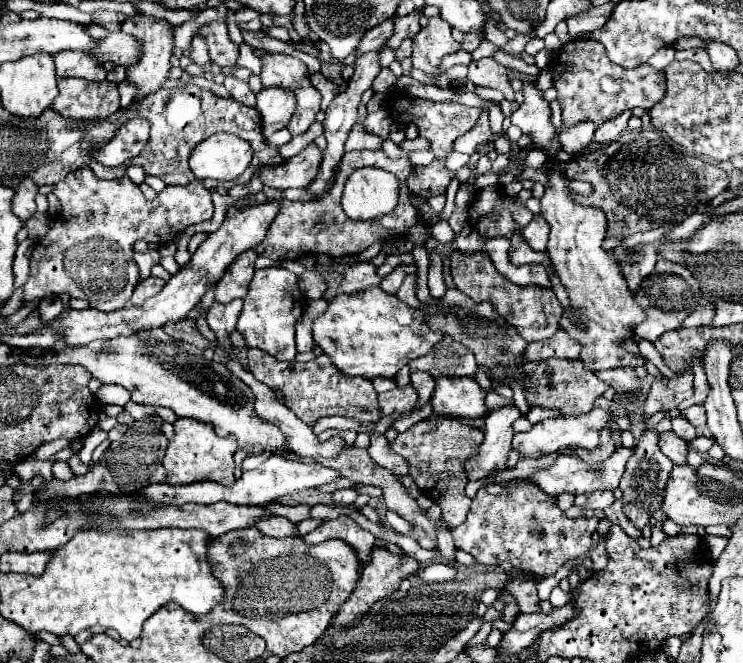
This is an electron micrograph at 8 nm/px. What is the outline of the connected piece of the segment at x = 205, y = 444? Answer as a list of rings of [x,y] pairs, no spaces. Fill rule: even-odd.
[[[177,419],[175,423],[175,439],[169,443],[163,467],[167,469],[167,483],[197,483],[197,481],[215,481],[221,485],[233,485],[235,483],[235,449],[237,441],[235,437],[219,439],[211,425],[195,421],[195,419]]]

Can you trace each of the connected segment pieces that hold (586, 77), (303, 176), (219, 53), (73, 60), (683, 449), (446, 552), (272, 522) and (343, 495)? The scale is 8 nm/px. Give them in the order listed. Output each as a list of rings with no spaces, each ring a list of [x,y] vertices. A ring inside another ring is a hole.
[[[575,39],[563,45],[551,57],[553,85],[557,89],[557,101],[563,109],[563,123],[575,125],[583,119],[601,125],[609,117],[623,113],[625,109],[651,109],[665,97],[665,73],[655,71],[651,65],[639,65],[635,69],[623,69],[609,61],[603,45],[597,41]]]
[[[311,143],[311,145],[307,145],[307,149],[303,149],[295,157],[291,157],[287,163],[279,165],[279,167],[261,167],[255,173],[263,185],[269,185],[275,189],[307,187],[319,171],[321,157],[323,157],[321,149],[315,143]]]
[[[225,21],[205,23],[199,31],[201,31],[201,35],[207,39],[211,61],[215,61],[219,67],[235,65],[235,63],[237,63],[239,49],[237,49],[237,45],[229,39],[229,35],[227,35],[227,23],[225,23]]]
[[[63,51],[53,55],[57,77],[83,77],[91,81],[103,81],[107,71],[99,59],[85,51]]]
[[[665,431],[665,433],[659,433],[659,447],[661,451],[673,461],[673,463],[685,463],[685,455],[687,455],[687,443],[675,435],[673,431]]]
[[[441,525],[439,531],[437,531],[437,549],[449,563],[455,563],[457,547],[453,543],[453,537],[451,537],[451,531],[449,531],[447,525]]]
[[[271,515],[271,517],[263,517],[263,521],[255,521],[255,527],[263,533],[263,535],[271,535],[271,537],[297,537],[295,533],[295,527],[289,519],[285,517],[277,517],[277,515]]]
[[[339,489],[339,491],[333,491],[333,501],[337,505],[351,505],[351,503],[355,503],[357,495],[359,493],[355,489]]]

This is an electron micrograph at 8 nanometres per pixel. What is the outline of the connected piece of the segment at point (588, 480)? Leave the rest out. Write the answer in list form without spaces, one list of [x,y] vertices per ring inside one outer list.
[[[617,447],[613,451],[613,455],[609,459],[605,459],[603,463],[599,463],[597,467],[589,467],[581,457],[577,455],[559,455],[555,465],[551,465],[549,469],[543,469],[535,475],[531,475],[529,479],[533,483],[537,483],[545,493],[557,497],[561,493],[593,493],[593,491],[605,491],[605,489],[617,489],[619,485],[619,479],[623,475],[623,469],[625,469],[625,463],[629,461],[629,457],[633,455],[633,449],[627,449],[627,447]]]

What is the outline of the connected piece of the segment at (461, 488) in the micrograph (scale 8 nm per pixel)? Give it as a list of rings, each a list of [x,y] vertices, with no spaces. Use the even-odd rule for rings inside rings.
[[[431,415],[409,427],[405,433],[399,433],[391,443],[391,449],[409,461],[411,477],[415,479],[419,489],[441,505],[443,521],[449,523],[451,529],[463,523],[467,517],[467,509],[463,509],[463,495],[467,485],[463,463],[481,441],[483,431],[479,427],[467,425],[447,415]]]

